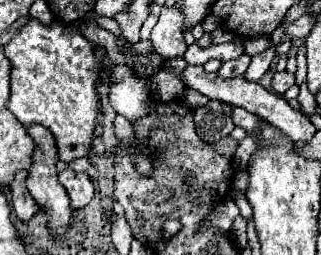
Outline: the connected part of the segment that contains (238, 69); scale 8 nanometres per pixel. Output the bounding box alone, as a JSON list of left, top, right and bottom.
[216,53,250,79]

